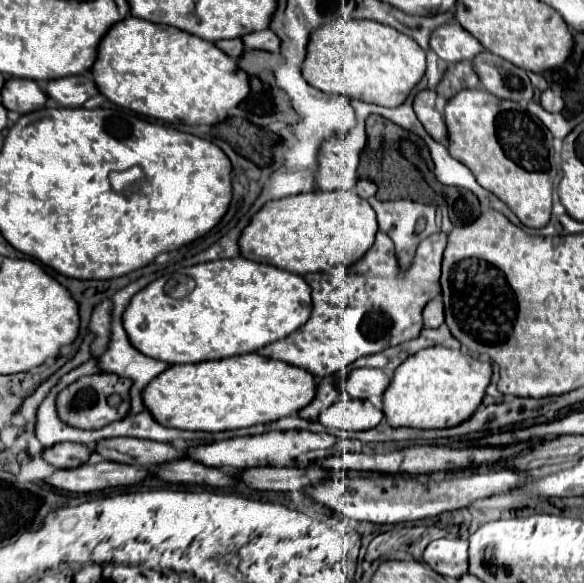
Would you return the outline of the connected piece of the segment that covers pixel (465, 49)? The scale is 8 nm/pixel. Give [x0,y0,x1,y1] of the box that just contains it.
[430,21,486,63]

